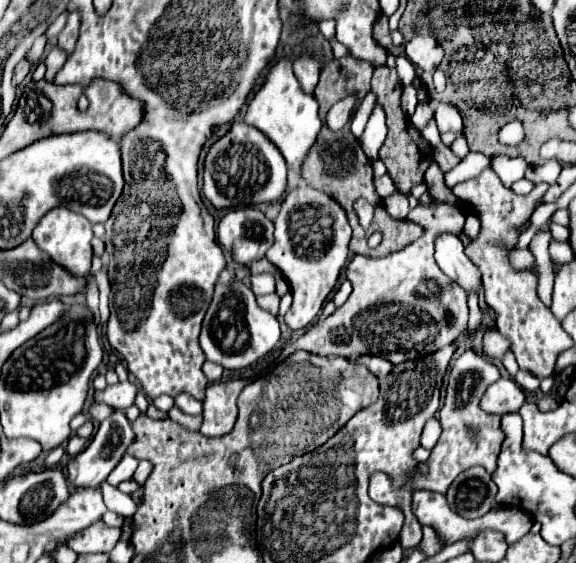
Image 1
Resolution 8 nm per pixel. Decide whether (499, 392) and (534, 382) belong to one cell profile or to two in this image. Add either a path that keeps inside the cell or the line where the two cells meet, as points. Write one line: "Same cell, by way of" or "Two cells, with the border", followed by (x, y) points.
Two cells, with the border (515, 378), (515, 380), (518, 382), (518, 385), (521, 385), (522, 389), (525, 389), (529, 393)

